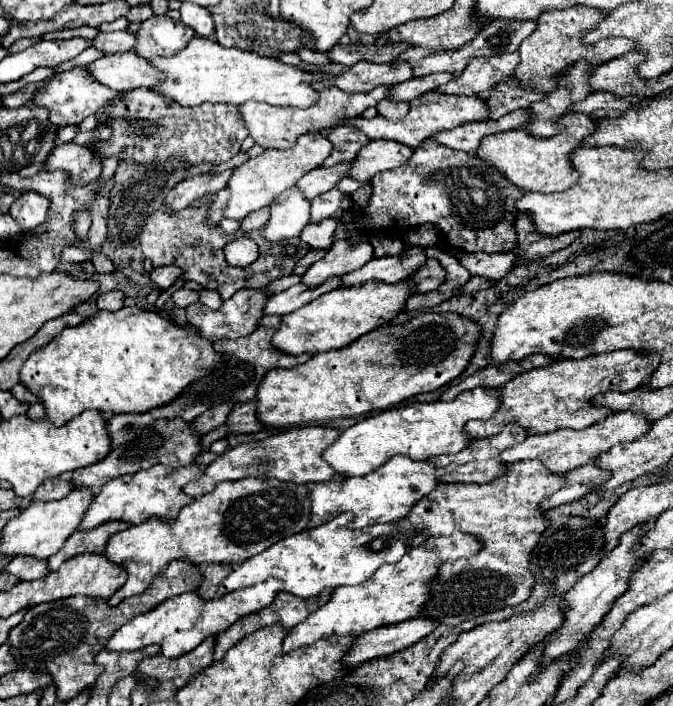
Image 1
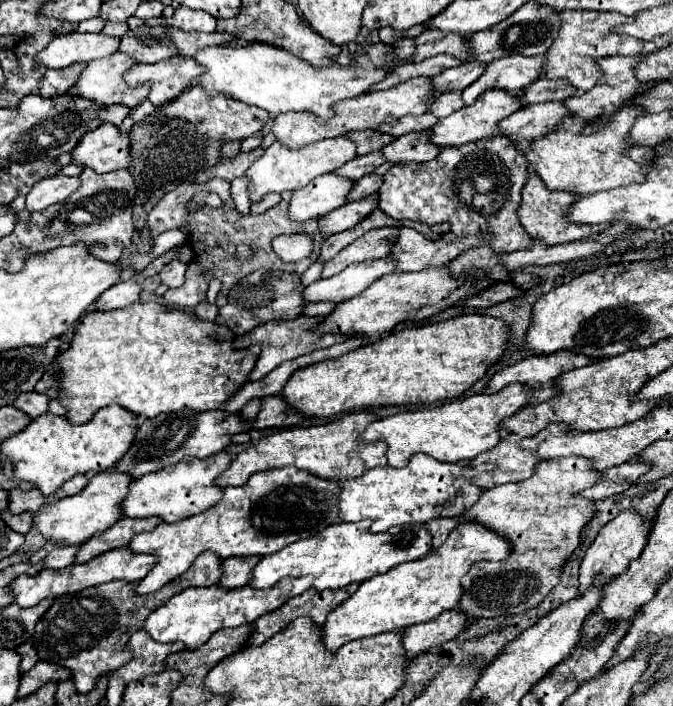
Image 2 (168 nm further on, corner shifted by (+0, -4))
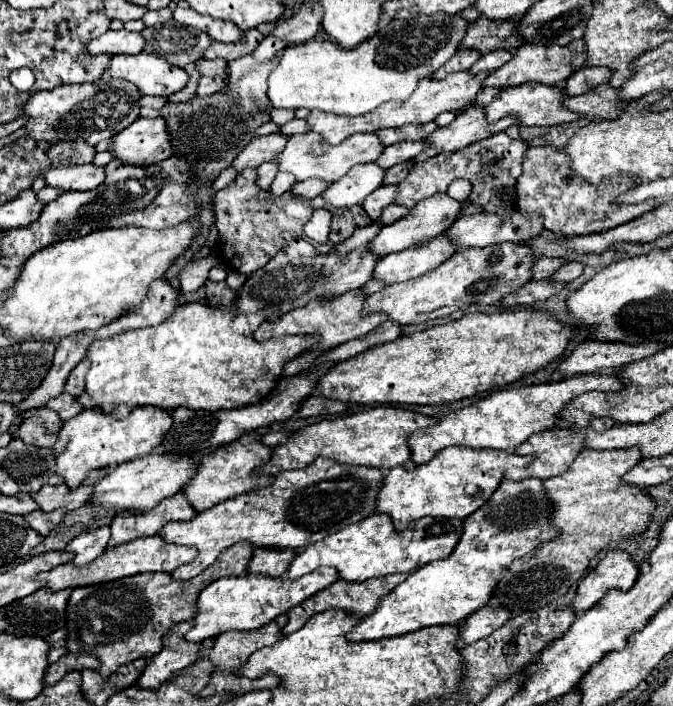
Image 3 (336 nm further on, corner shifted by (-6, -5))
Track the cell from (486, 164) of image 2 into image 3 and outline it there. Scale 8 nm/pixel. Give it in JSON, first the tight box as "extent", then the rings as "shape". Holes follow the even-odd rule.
{"extent":[395,132,527,216],"shape":[[[499,132],[481,142],[475,142],[473,146],[465,146],[465,150],[455,150],[453,154],[439,154],[435,158],[419,162],[409,172],[409,176],[399,184],[399,196],[395,202],[403,204],[407,208],[413,208],[417,202],[421,202],[437,192],[445,192],[447,186],[455,178],[467,178],[473,182],[473,190],[471,190],[473,204],[481,204],[485,208],[485,212],[489,212],[489,214],[509,216],[513,212],[513,208],[503,204],[501,192],[507,186],[515,184],[517,178],[521,176],[521,162],[523,162],[525,150],[527,150],[527,144],[521,138],[513,140],[505,132]]]}

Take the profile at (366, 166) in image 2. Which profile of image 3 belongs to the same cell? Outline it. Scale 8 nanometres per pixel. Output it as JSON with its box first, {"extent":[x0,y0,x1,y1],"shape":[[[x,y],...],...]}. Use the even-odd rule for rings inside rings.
{"extent":[377,140,425,168],"shape":[[[417,140],[417,142],[397,142],[397,144],[391,144],[383,150],[383,154],[379,156],[377,164],[379,166],[385,166],[385,168],[391,168],[399,162],[405,162],[405,160],[411,160],[415,156],[419,156],[421,152],[425,150],[425,140]]]}

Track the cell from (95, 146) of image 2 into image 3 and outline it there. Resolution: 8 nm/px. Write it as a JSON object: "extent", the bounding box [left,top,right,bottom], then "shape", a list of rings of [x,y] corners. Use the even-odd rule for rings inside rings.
{"extent":[109,116,173,166],"shape":[[[161,116],[135,120],[115,136],[109,150],[115,152],[117,160],[137,166],[151,166],[173,154],[173,146],[169,146],[169,132]]]}

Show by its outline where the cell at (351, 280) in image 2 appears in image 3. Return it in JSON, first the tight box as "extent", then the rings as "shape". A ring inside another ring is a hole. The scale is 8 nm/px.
{"extent":[375,234,453,284],"shape":[[[445,234],[441,238],[433,238],[433,242],[417,242],[417,246],[411,246],[409,250],[401,250],[401,254],[387,254],[385,258],[379,260],[379,264],[375,266],[375,278],[383,280],[387,284],[393,282],[405,282],[411,278],[417,278],[421,274],[427,274],[429,270],[441,266],[449,256],[453,256],[453,246],[449,246],[449,238],[445,238]]]}

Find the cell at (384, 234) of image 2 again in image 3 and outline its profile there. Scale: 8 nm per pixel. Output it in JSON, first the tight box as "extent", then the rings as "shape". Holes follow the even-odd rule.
{"extent":[371,194,463,256],"shape":[[[435,194],[433,198],[421,200],[415,208],[409,210],[407,216],[403,216],[401,220],[397,220],[389,226],[383,226],[383,230],[371,240],[371,252],[385,256],[385,254],[391,254],[391,252],[401,252],[405,248],[411,248],[415,242],[431,240],[431,238],[443,234],[461,216],[461,210],[463,210],[463,204],[449,198],[447,194]]]}

